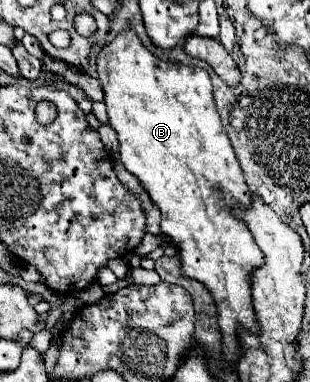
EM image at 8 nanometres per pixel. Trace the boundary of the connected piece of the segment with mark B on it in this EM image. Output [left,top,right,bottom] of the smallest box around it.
[96,27,264,363]

